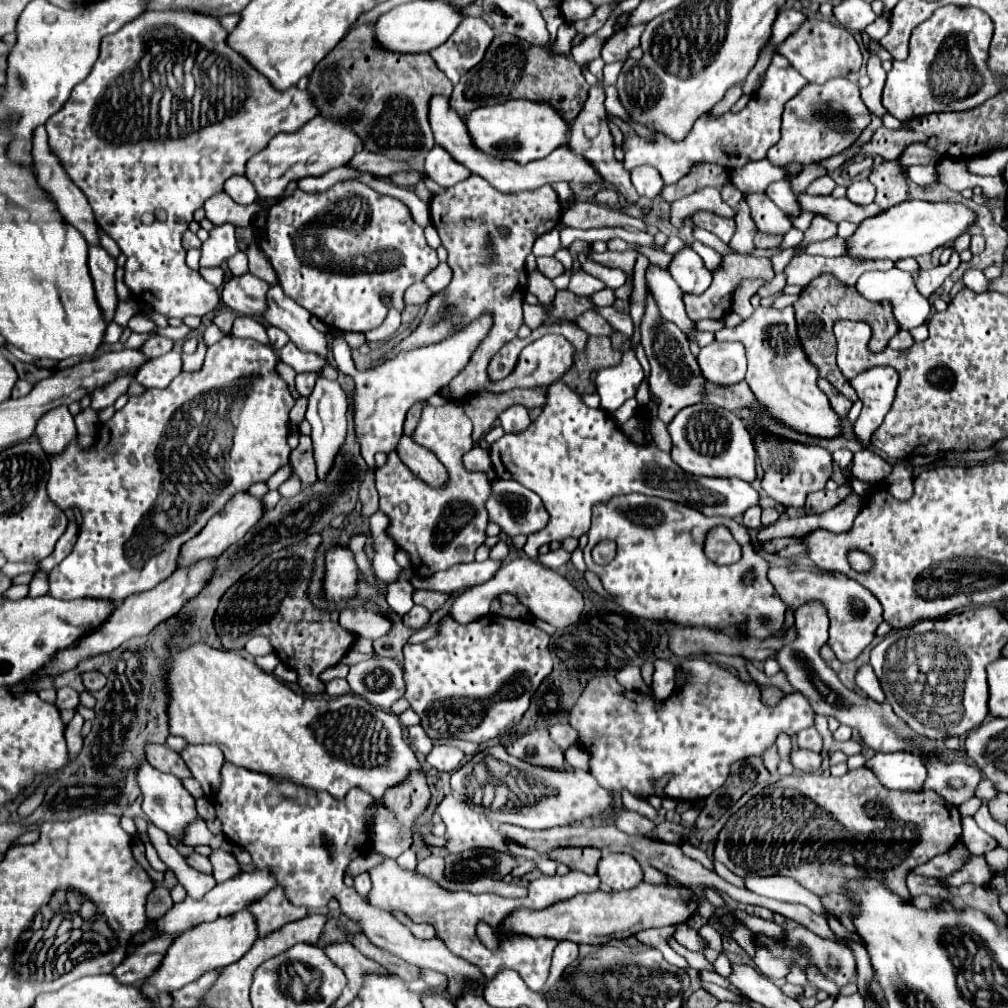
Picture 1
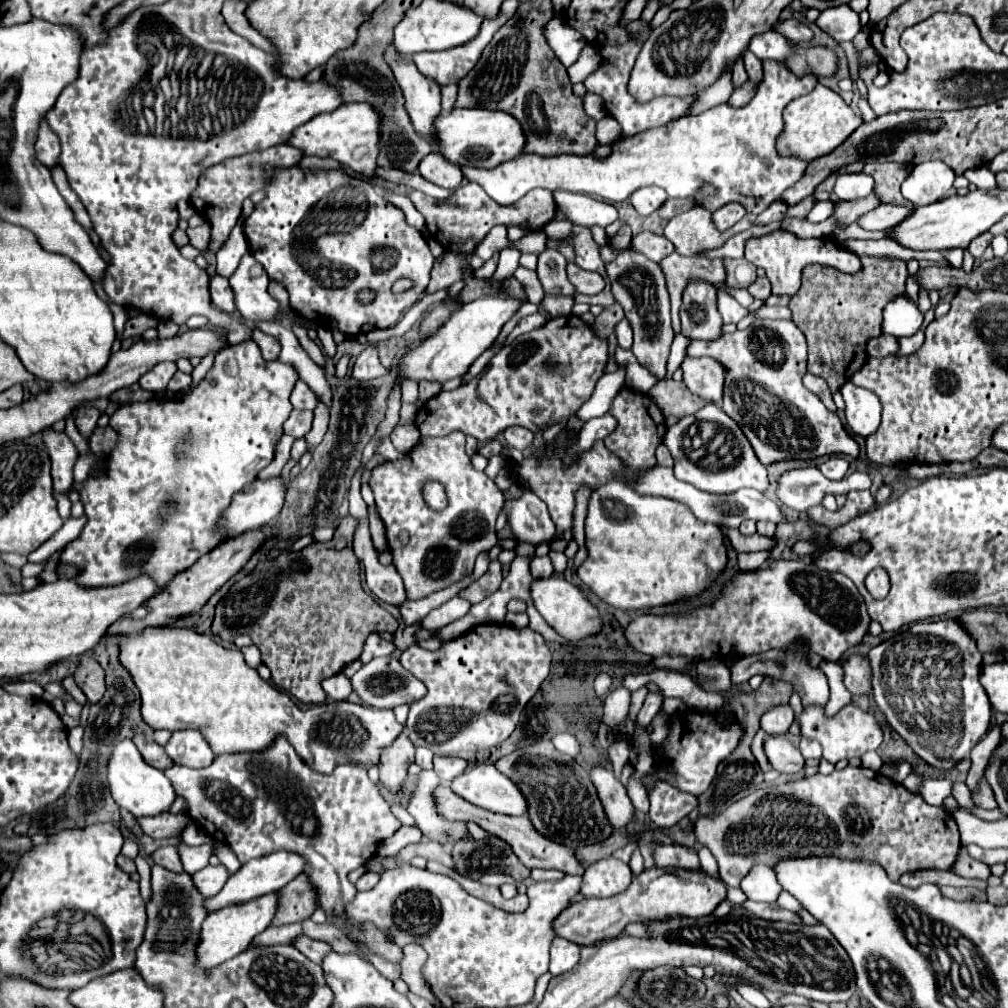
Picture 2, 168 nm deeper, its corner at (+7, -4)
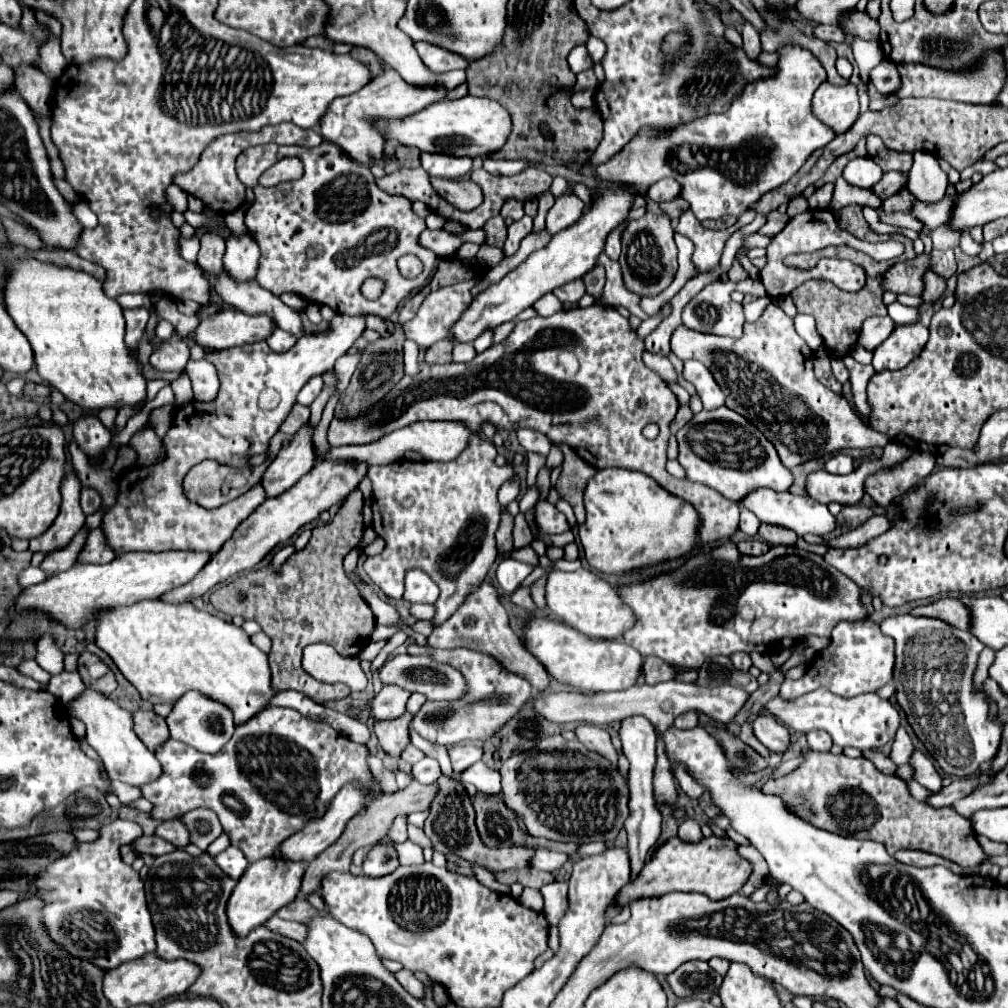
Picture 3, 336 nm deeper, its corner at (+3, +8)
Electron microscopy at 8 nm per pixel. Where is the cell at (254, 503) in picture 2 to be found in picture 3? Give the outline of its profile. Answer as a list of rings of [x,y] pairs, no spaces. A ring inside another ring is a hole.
[[[303,426],[287,448],[281,448],[275,460],[267,466],[261,486],[267,492],[267,498],[283,494],[289,486],[295,486],[301,476],[305,476],[315,466],[315,456],[311,450],[313,430]]]

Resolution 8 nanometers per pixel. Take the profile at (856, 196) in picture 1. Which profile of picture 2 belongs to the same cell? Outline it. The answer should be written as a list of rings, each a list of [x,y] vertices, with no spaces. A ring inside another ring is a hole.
[[[865,172],[859,174],[841,174],[835,184],[835,194],[841,200],[855,200],[863,198],[873,190],[873,178],[867,176]]]

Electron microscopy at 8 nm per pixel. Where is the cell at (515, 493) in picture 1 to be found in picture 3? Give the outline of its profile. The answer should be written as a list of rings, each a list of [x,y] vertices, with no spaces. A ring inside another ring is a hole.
[[[541,500],[535,504],[535,524],[541,534],[561,534],[569,530],[567,518],[557,510],[555,504],[549,504],[547,500]]]

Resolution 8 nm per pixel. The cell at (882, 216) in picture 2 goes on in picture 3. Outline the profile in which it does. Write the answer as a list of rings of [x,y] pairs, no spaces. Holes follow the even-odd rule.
[[[943,198],[941,202],[921,202],[915,200],[913,206],[909,208],[909,214],[913,214],[927,230],[933,230],[937,226],[943,226],[949,220],[949,210],[953,208],[951,198]]]

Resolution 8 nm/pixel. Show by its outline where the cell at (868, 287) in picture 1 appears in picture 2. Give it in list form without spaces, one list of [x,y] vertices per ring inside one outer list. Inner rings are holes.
[[[897,298],[889,302],[883,310],[883,332],[895,338],[913,336],[923,324],[923,314],[919,312],[917,304]]]

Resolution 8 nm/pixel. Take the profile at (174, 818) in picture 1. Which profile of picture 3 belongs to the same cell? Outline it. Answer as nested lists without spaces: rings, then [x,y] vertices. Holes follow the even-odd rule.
[[[85,690],[77,700],[71,702],[73,716],[85,722],[87,726],[87,744],[95,748],[95,752],[101,756],[109,778],[119,780],[131,786],[145,786],[161,776],[161,764],[157,762],[155,754],[143,746],[143,742],[133,732],[133,720],[131,714],[123,708],[119,708],[113,700],[109,700],[105,694]]]

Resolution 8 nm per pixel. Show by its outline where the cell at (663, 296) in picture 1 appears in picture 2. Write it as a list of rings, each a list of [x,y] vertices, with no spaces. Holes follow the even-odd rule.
[[[677,334],[673,344],[671,344],[671,376],[673,372],[681,366],[683,358],[685,358],[685,346],[689,344],[689,338],[685,338],[683,334]]]

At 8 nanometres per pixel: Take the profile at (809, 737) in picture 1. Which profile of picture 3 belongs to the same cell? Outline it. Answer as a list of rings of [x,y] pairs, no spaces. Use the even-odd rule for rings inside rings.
[[[821,730],[809,732],[807,734],[807,744],[809,744],[811,750],[819,750],[819,752],[827,752],[833,746],[829,734],[827,732],[821,732]]]

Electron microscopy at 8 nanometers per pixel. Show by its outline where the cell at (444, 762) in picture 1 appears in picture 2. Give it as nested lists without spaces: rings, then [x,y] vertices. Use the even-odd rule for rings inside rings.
[[[435,756],[435,774],[439,776],[441,782],[453,782],[457,776],[461,776],[467,770],[467,760],[463,758],[449,758],[449,756]]]

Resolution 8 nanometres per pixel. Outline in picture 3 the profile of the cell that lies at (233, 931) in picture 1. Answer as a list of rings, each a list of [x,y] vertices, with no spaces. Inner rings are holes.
[[[263,858],[255,864],[249,864],[245,874],[239,878],[227,902],[227,918],[231,930],[245,938],[253,928],[263,926],[271,916],[275,916],[283,906],[295,900],[301,886],[301,876],[305,872],[303,862],[275,862],[273,858]]]

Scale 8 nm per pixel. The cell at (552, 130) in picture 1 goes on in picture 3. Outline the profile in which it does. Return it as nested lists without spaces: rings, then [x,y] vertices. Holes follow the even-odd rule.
[[[467,94],[461,100],[441,100],[421,112],[395,122],[379,122],[381,132],[387,140],[405,146],[415,146],[425,152],[441,152],[455,156],[489,156],[503,148],[511,134],[511,114],[489,98],[477,98]]]

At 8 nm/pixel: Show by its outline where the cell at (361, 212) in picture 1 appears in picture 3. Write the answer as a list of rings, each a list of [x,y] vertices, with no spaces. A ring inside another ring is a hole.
[[[321,142],[315,148],[279,146],[279,144],[253,146],[237,158],[237,174],[239,174],[239,180],[245,186],[251,186],[255,192],[255,200],[247,208],[247,214],[245,214],[245,226],[261,248],[257,282],[265,290],[273,292],[275,296],[293,292],[293,294],[305,298],[307,302],[331,306],[339,314],[347,314],[347,316],[375,314],[381,318],[389,318],[391,314],[397,312],[399,304],[407,296],[411,296],[415,290],[421,290],[427,284],[427,280],[437,264],[437,256],[429,248],[423,248],[419,242],[419,234],[427,228],[425,220],[413,212],[411,202],[407,198],[383,192],[375,184],[371,170],[367,166],[361,166],[357,160],[349,158],[335,144]],[[283,156],[297,156],[305,166],[303,176],[293,182],[283,182],[273,188],[263,188],[259,184],[259,176],[267,168],[271,168],[277,160],[281,160]],[[403,254],[415,254],[423,262],[423,272],[415,280],[405,280],[405,278],[401,278],[401,274],[397,274],[399,272],[397,258]],[[369,276],[377,276],[387,282],[383,296],[373,302],[365,300],[359,292],[361,282]]]

